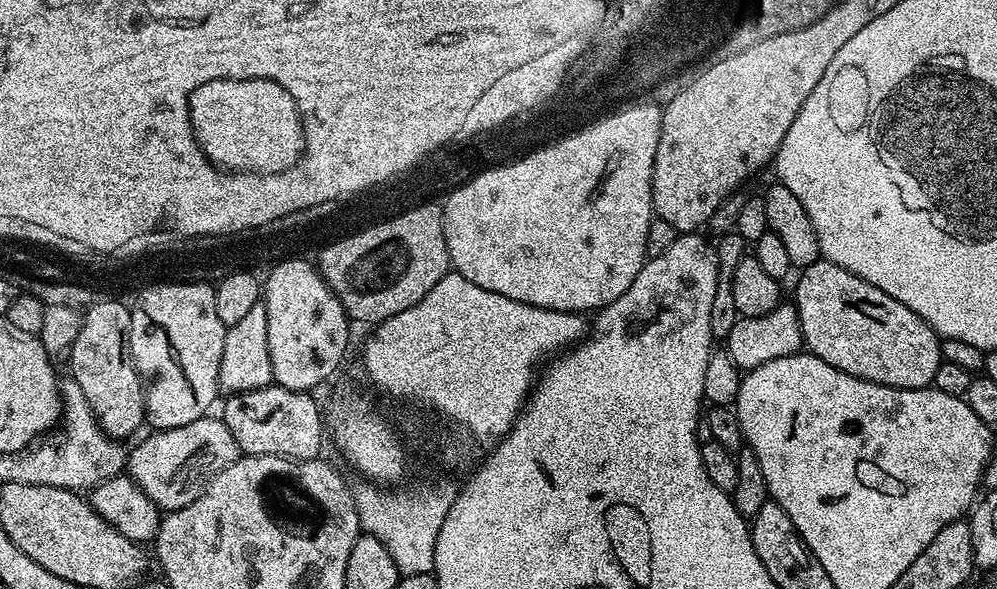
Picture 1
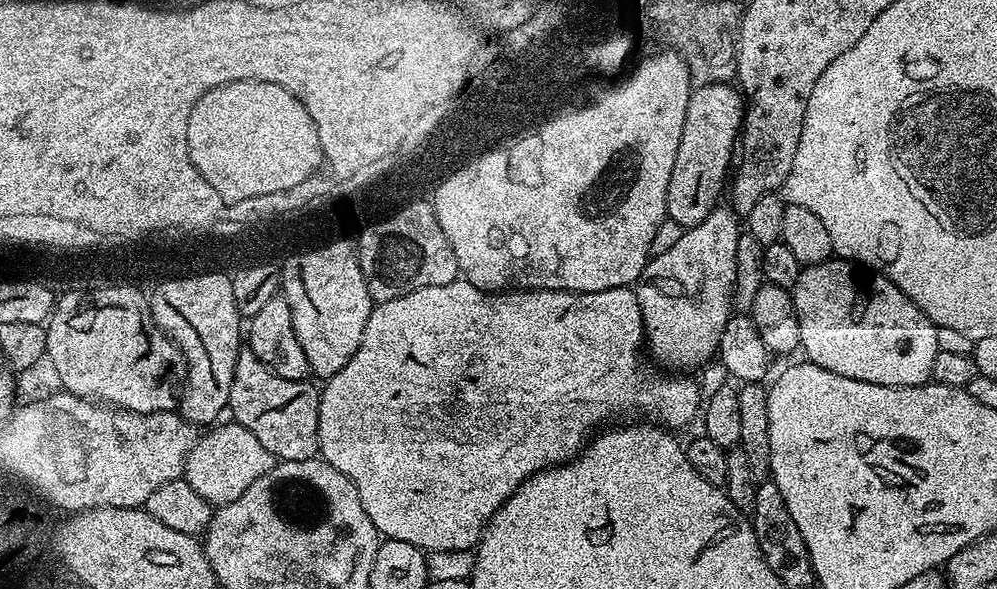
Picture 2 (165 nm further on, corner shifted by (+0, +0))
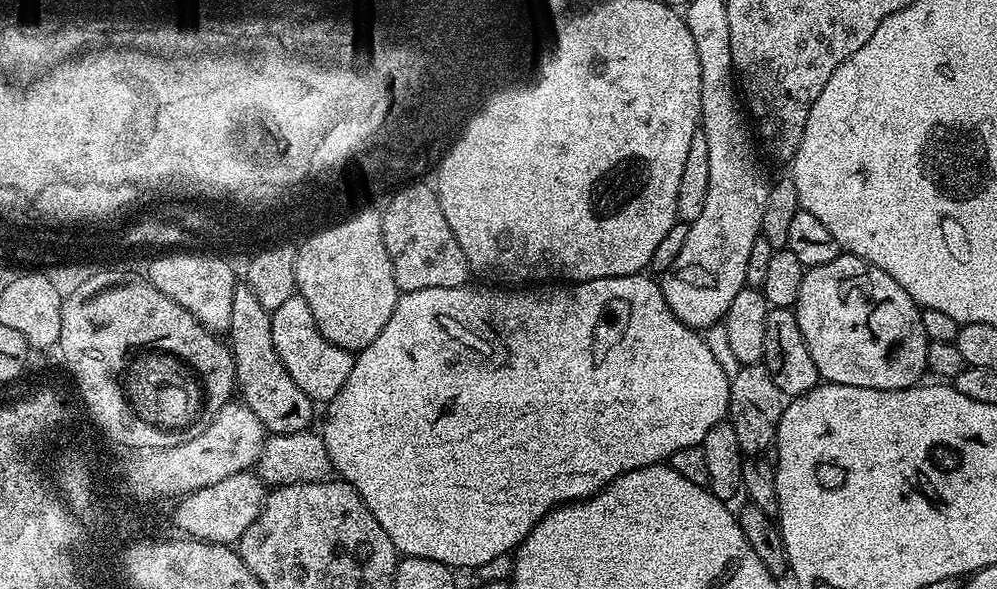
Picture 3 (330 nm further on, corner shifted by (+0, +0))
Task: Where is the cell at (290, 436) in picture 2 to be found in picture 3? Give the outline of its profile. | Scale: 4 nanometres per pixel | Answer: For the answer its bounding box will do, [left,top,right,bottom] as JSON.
[226,286,314,436]

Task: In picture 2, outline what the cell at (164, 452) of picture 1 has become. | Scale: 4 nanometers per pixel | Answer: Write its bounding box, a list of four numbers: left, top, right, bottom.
[183,422,278,506]

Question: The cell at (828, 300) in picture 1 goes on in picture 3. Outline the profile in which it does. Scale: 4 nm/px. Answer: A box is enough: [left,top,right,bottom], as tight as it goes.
[794,254,930,390]

